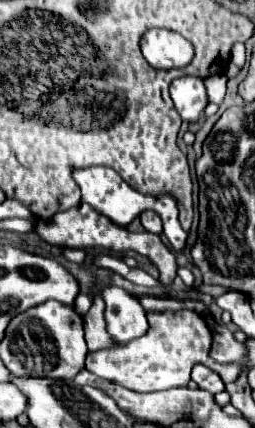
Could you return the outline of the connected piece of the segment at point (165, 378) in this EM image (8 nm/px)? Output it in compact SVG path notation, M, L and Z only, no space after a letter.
M189 309L149 313L147 335L135 339L133 343L127 343L127 347L113 347L97 353L87 353L85 367L101 379L107 379L111 383L139 393L187 387L187 383L191 381L191 369L197 363L215 371L223 379L223 383L231 383L233 379L237 379L239 369L235 365L213 363L213 359L209 359L209 343L211 331L199 313Z

